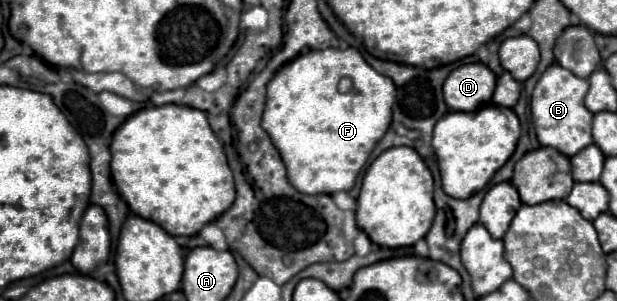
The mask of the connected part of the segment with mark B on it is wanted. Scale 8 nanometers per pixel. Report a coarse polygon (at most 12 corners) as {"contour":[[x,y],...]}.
{"contour":[[560,64],[530,102],[542,146],[574,156],[592,144],[588,80]]}

